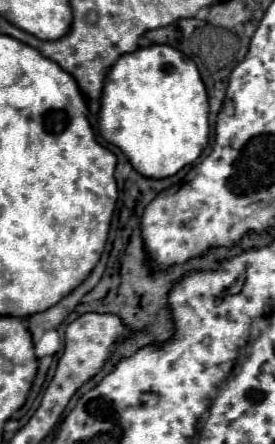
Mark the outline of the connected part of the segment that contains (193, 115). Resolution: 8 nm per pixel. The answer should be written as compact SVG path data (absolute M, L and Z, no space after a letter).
M150 45L120 55L104 77L98 131L104 141L120 147L132 167L144 177L166 179L176 175L182 167L196 161L208 143L208 97L198 67L170 45Z

